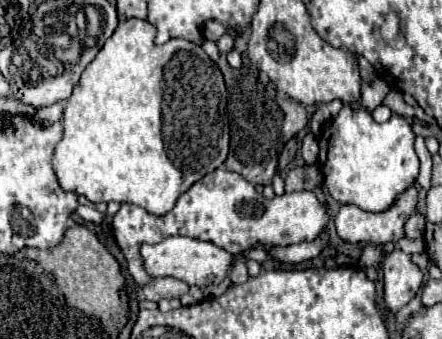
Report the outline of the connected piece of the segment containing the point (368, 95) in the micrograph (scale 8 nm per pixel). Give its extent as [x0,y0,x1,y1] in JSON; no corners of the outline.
[362,78,390,112]

